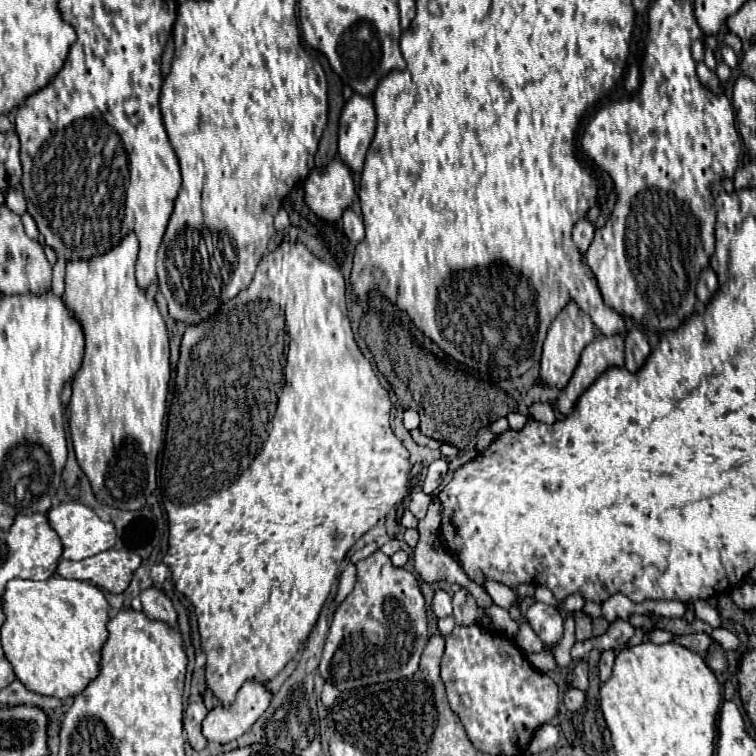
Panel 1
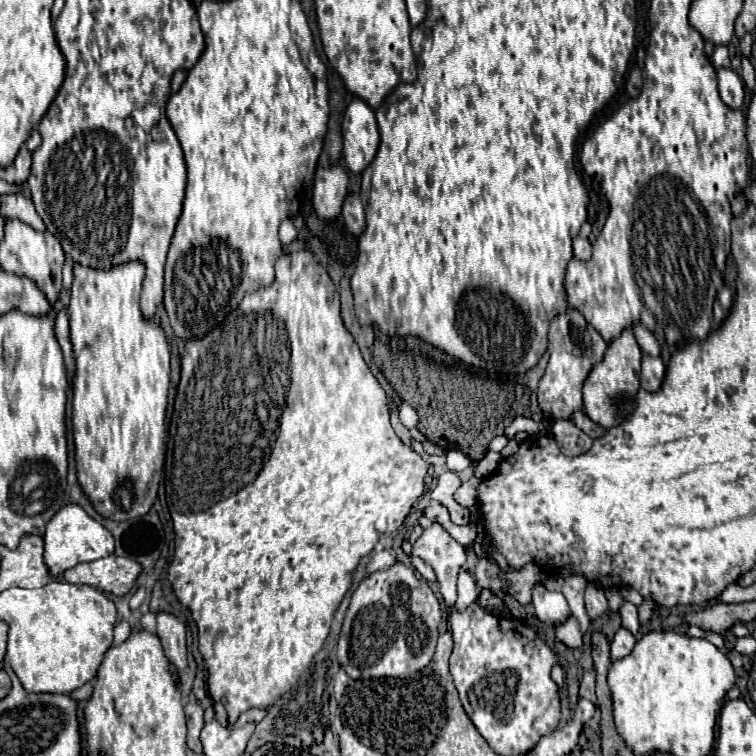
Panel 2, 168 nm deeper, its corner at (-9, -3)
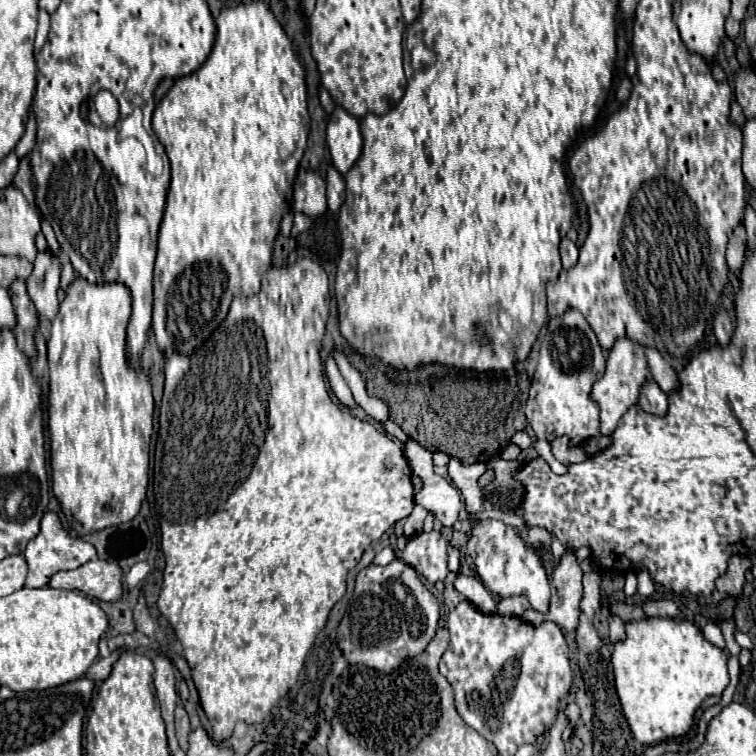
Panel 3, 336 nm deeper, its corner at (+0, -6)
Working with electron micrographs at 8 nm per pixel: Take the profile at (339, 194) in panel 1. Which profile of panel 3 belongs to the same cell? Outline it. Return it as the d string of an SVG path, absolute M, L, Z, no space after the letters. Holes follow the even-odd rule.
M308 171L304 181L298 183L294 193L294 209L306 213L308 217L316 217L322 215L328 207L326 207L326 183L320 175L316 175L314 171Z

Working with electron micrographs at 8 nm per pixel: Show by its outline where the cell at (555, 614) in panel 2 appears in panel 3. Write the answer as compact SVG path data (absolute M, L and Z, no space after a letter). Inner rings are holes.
M482 519L472 527L466 549L476 565L476 573L492 593L500 597L526 595L536 611L548 609L550 585L546 567L538 557L538 553L518 533L516 527L506 525L498 519Z

